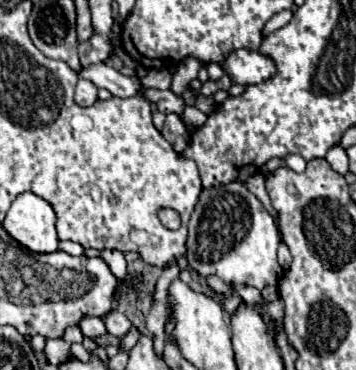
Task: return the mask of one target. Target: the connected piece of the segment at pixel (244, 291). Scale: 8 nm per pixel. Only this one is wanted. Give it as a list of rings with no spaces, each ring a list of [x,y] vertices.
[[[231,288],[233,294],[239,294],[245,302],[257,302],[257,304],[263,304],[263,298],[261,298],[261,292],[257,288]]]

